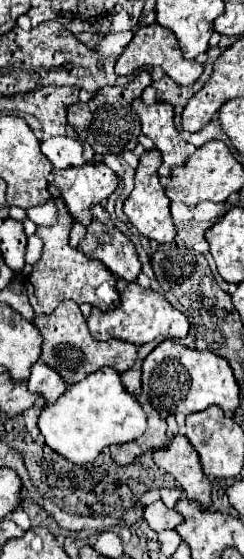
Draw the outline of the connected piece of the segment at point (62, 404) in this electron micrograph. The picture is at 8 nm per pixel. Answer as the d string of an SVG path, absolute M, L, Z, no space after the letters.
M101 369L71 385L53 405L45 405L37 427L45 437L45 443L65 459L77 465L95 461L95 457L109 445L135 441L145 433L147 417L141 411L137 397L127 393L119 373L113 369Z

